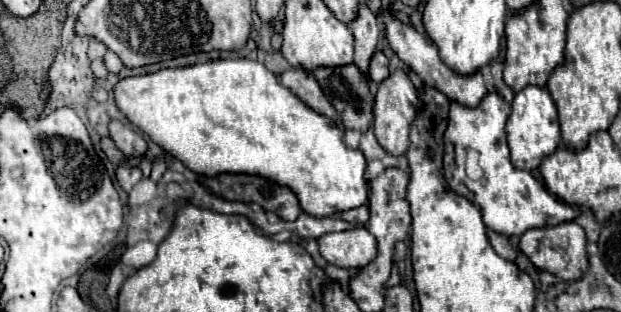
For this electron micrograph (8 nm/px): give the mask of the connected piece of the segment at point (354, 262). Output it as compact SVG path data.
M364 226L324 234L318 246L322 258L340 268L364 268L376 258L376 238Z

